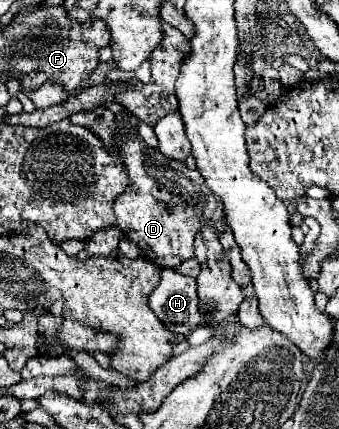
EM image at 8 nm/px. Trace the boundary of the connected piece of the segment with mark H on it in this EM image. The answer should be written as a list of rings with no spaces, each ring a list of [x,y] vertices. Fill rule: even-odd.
[[[170,268],[162,270],[162,280],[150,294],[150,308],[172,334],[188,334],[202,322],[196,280]]]

